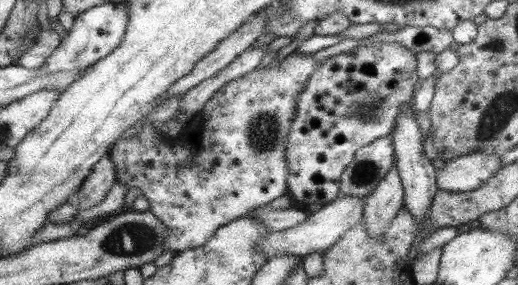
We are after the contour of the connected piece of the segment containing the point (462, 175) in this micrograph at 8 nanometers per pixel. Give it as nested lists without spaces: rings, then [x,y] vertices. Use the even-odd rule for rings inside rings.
[[[480,151],[448,159],[436,166],[437,189],[454,193],[478,189],[500,168],[499,155]]]

